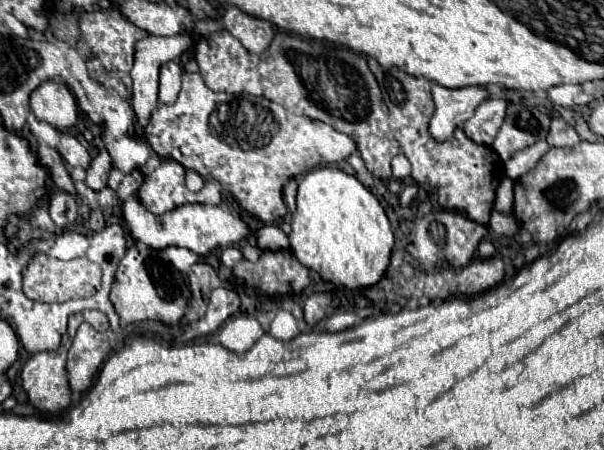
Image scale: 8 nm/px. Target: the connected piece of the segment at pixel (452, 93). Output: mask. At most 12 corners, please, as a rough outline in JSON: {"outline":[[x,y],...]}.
{"outline":[[433,83],[429,133],[447,141],[489,99],[485,87]]}

